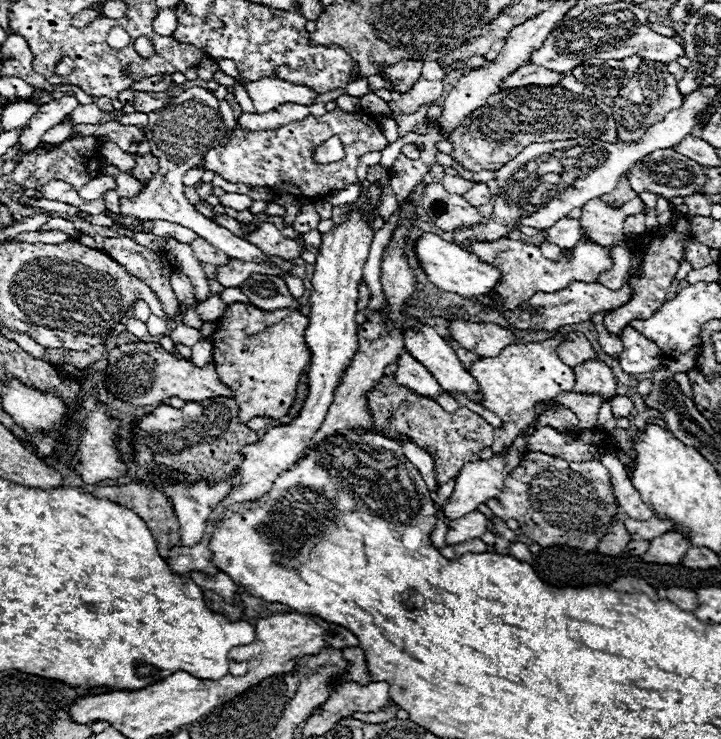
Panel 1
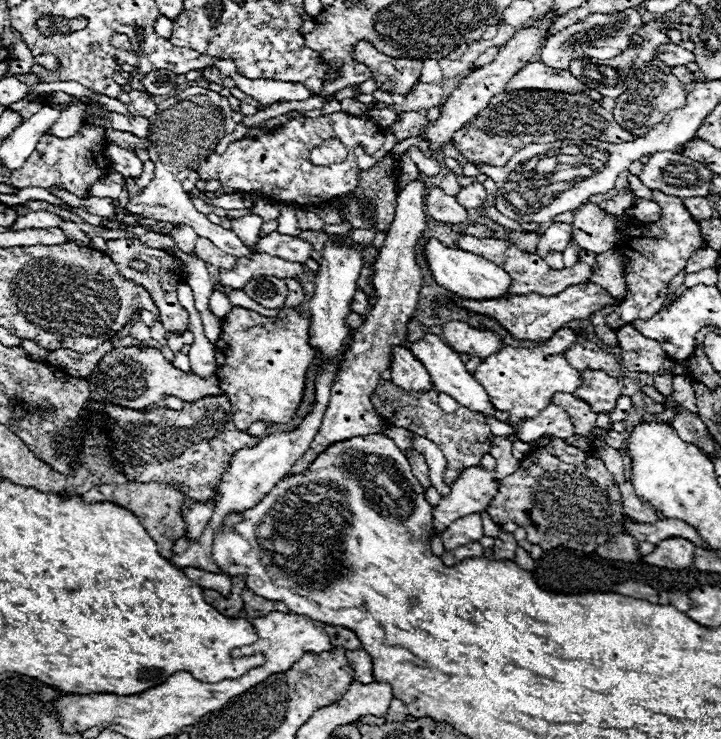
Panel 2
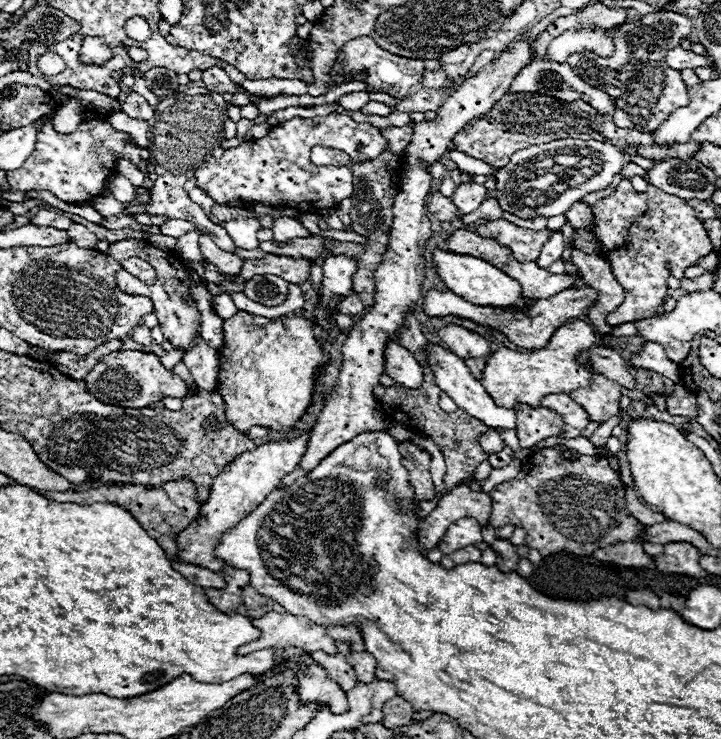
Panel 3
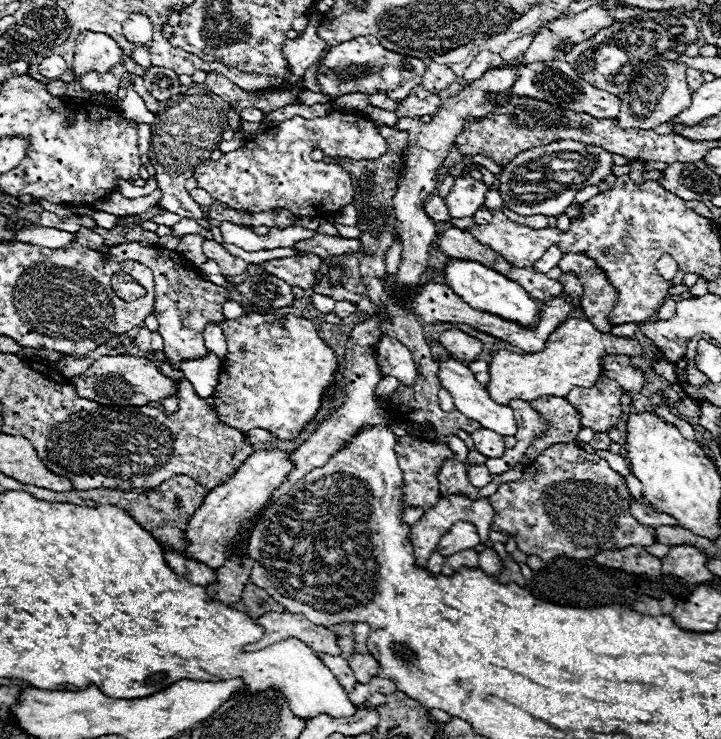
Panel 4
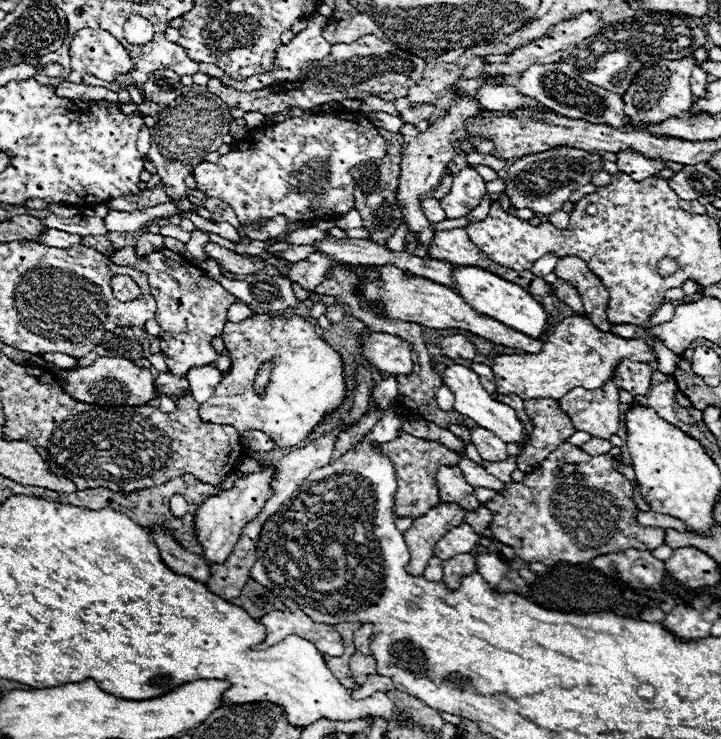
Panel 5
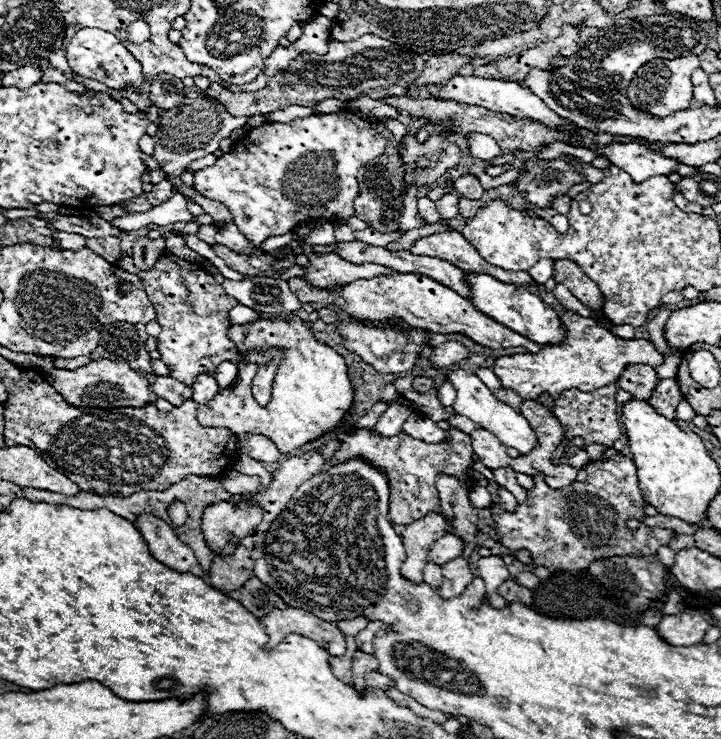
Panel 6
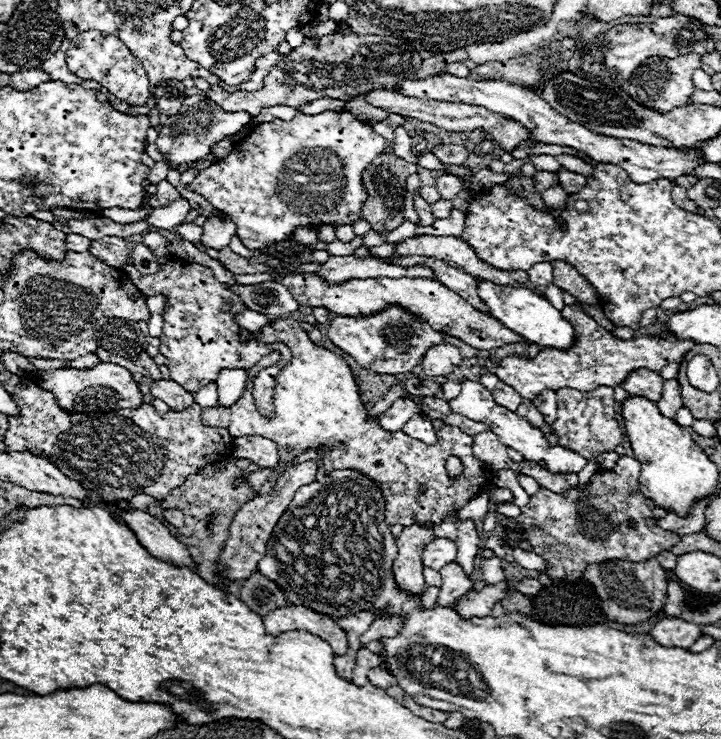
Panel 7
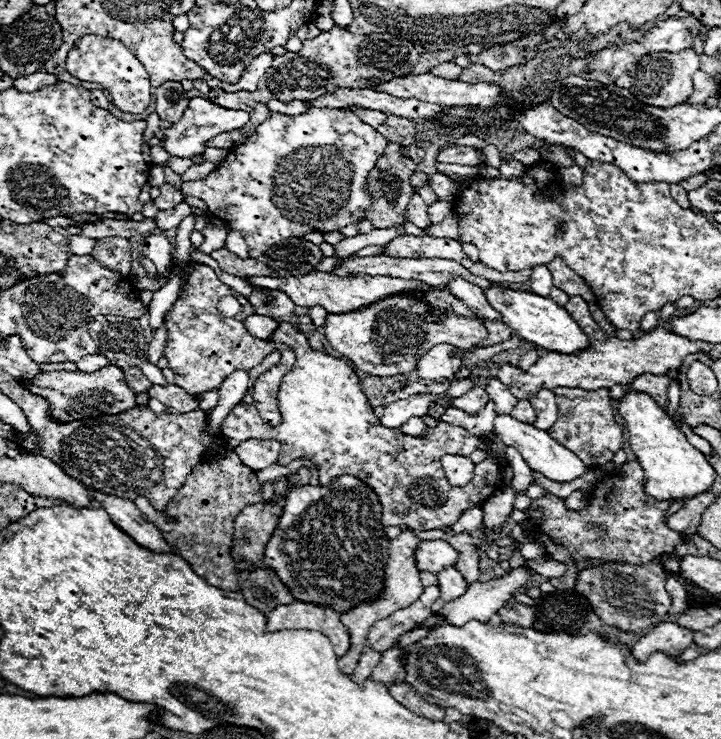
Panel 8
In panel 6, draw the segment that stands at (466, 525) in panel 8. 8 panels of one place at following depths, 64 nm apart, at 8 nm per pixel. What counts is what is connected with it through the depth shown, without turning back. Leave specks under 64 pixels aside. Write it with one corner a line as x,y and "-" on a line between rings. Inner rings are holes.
474,486
470,490
470,500
476,504
478,510
482,510
482,508
488,508
492,504
492,494
484,486

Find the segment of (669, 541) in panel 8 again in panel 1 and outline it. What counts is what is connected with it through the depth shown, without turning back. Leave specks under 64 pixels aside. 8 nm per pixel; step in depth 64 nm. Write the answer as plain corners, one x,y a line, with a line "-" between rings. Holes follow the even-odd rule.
528,452
520,466
508,476
504,482
504,490
486,502
486,506
502,520
518,520
520,530
524,536
534,540
540,546
556,546
556,544
568,544
572,548
580,550
596,550
598,540
604,536
604,530
608,528
612,516
618,510
616,494
610,484
610,474
598,460
588,462
564,462
562,458
552,458
548,454
540,452

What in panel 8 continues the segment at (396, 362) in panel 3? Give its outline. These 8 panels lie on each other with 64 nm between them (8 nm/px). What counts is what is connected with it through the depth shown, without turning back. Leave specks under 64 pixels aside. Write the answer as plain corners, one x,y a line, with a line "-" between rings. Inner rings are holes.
388,296
368,308
348,314
328,314
324,336
334,350
350,358
360,370
370,376
408,374
416,368
422,354
436,344
452,344
472,350
476,342
484,340
488,330
474,320
450,314
444,322
434,322
428,306
408,296
-
396,364
396,366
394,366

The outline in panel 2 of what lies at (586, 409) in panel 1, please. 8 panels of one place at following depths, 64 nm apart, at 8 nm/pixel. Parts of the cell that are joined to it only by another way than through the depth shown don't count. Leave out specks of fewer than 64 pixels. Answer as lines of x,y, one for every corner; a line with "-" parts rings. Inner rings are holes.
554,394
552,396
552,404
564,408
570,418
574,420
574,432
578,436
588,436
594,430
594,420
596,420
596,412
592,412
592,408
588,406
588,402
572,396
572,394

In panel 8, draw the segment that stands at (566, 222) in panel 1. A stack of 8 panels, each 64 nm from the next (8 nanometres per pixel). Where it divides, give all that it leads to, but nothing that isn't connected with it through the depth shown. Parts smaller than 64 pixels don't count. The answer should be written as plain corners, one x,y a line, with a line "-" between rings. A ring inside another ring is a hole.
540,264
540,266
534,266
532,268
530,288
532,288
534,294
540,294
540,296
548,296
550,294
550,288
552,288
552,272
548,270
546,264

